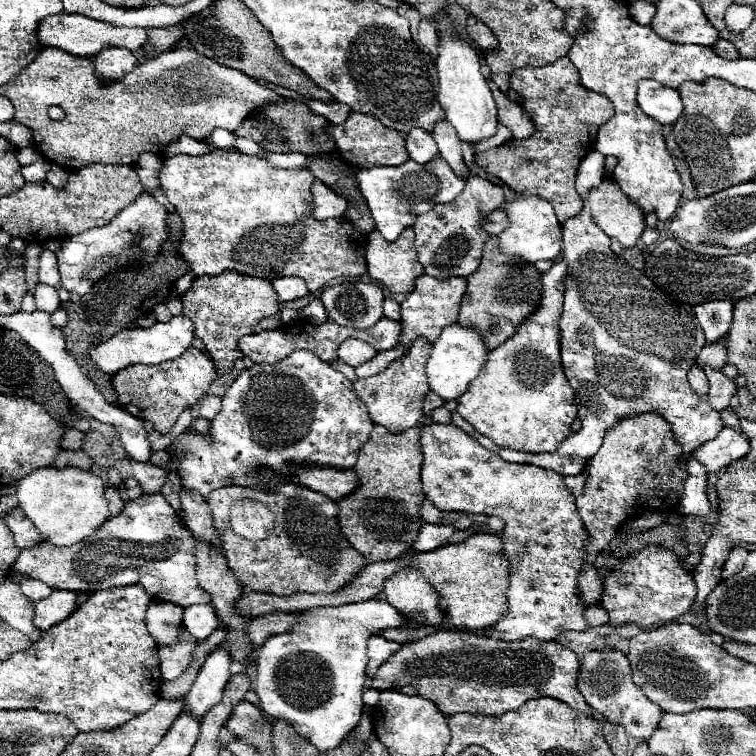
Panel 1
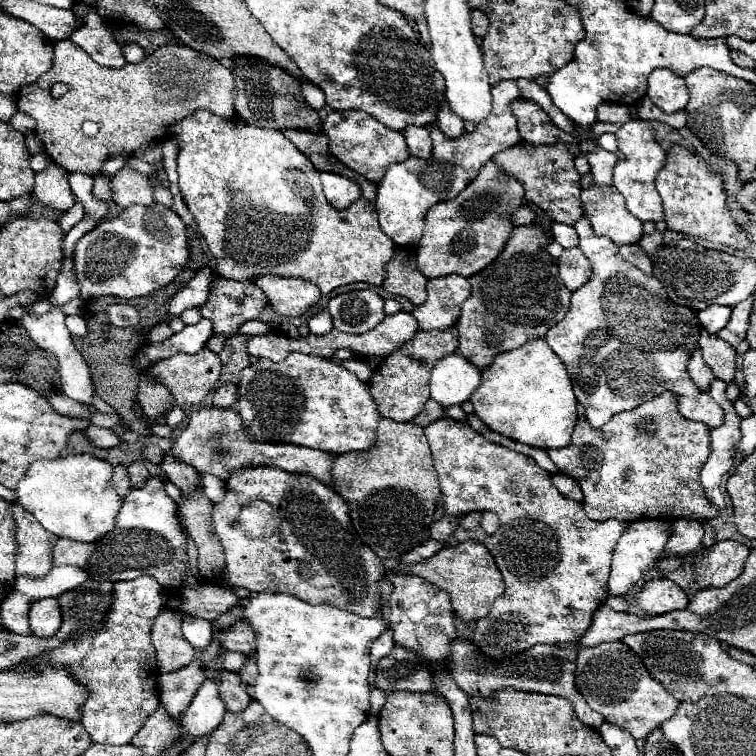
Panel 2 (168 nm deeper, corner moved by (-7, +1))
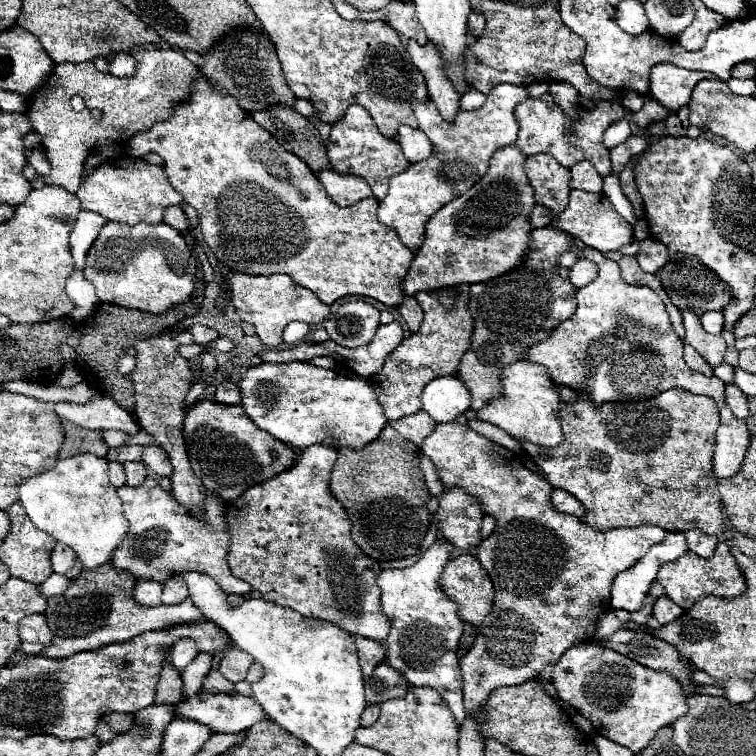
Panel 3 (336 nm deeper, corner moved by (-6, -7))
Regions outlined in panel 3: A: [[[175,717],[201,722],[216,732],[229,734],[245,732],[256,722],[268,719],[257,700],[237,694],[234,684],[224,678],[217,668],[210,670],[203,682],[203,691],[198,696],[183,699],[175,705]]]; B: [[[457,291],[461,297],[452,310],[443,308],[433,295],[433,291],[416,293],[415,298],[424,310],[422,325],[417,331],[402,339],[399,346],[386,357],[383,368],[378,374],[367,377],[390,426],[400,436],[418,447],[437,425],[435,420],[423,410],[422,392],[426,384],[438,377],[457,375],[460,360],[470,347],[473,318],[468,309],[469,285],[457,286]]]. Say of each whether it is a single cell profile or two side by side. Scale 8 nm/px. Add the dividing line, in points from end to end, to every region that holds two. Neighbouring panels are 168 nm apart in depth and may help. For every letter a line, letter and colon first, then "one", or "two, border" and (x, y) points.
A: two, border (203, 691), (210, 693), (236, 693)
B: two, border (422, 409), (405, 415), (389, 422)

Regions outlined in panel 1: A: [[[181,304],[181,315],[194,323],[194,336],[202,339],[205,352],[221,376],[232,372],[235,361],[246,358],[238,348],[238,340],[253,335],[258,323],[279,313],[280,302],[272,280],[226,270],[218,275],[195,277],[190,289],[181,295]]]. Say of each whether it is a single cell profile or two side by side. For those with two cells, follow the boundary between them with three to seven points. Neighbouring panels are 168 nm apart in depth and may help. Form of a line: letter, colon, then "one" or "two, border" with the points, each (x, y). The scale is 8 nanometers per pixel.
A: one

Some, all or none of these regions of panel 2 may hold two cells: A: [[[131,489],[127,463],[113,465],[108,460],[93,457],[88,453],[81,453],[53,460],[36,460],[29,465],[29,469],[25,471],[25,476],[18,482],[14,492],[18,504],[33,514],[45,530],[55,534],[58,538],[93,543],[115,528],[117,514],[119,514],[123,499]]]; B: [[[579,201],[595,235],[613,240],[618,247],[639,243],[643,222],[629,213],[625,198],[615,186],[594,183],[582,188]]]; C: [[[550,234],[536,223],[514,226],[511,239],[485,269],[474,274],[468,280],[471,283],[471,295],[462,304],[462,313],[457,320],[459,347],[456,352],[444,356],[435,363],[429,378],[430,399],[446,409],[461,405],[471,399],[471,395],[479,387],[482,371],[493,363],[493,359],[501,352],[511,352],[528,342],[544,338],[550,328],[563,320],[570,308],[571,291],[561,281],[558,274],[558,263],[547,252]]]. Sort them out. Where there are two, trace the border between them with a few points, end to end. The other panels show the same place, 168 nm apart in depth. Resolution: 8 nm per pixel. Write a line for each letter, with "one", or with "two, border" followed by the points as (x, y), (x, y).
A: two, border (114, 465), (111, 472), (111, 481), (116, 493), (122, 499)
B: one
C: two, border (457, 351), (469, 360), (481, 371)

